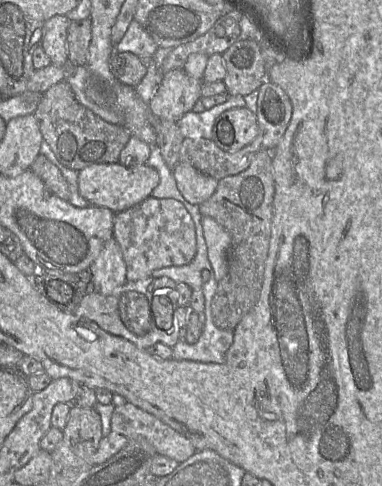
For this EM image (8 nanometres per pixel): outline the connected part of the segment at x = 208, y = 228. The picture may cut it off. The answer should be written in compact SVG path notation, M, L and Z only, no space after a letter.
M202 216L201 223L207 244L208 259L218 282L226 275L228 270L231 236L226 229L211 217Z

